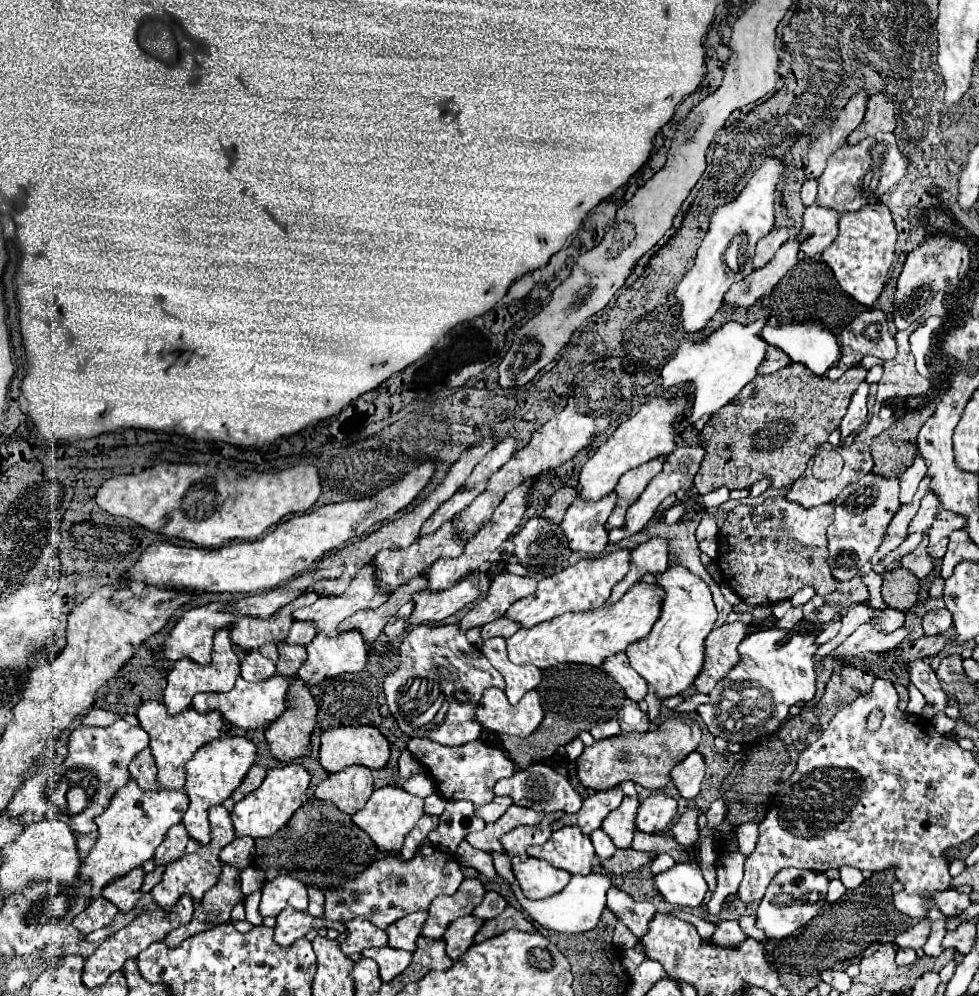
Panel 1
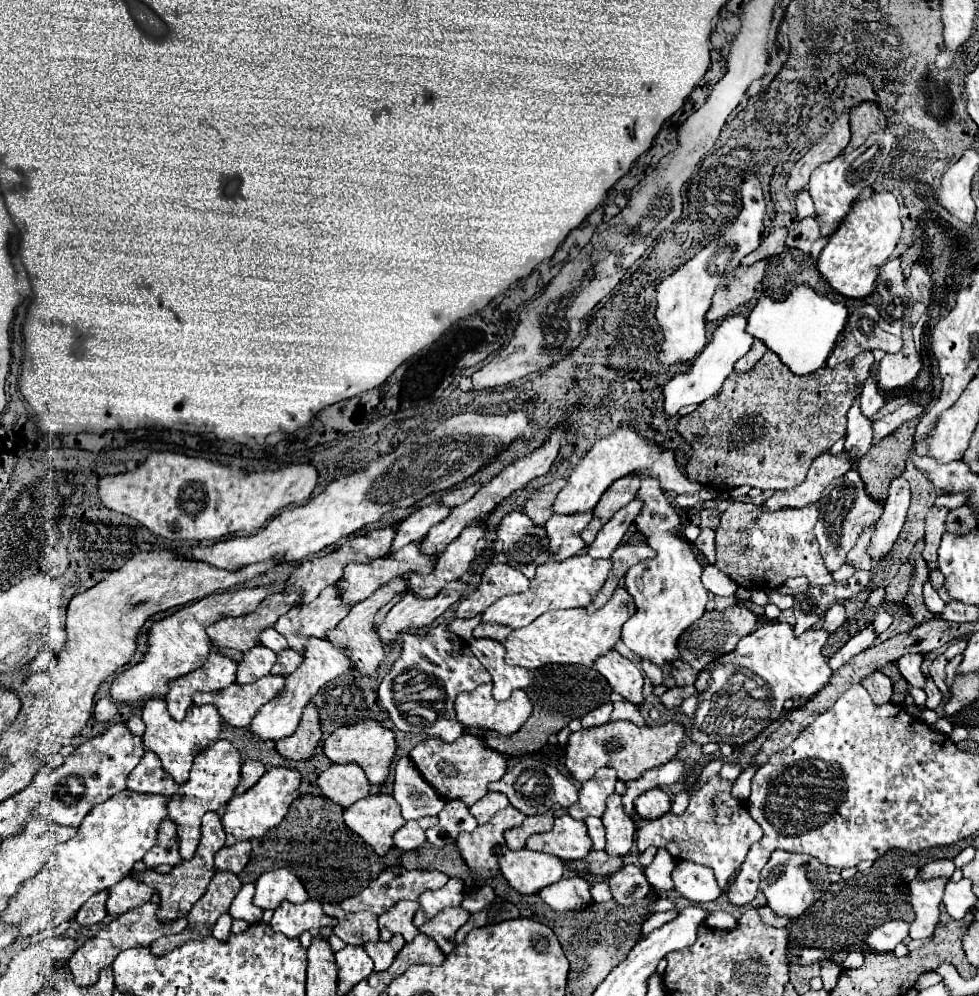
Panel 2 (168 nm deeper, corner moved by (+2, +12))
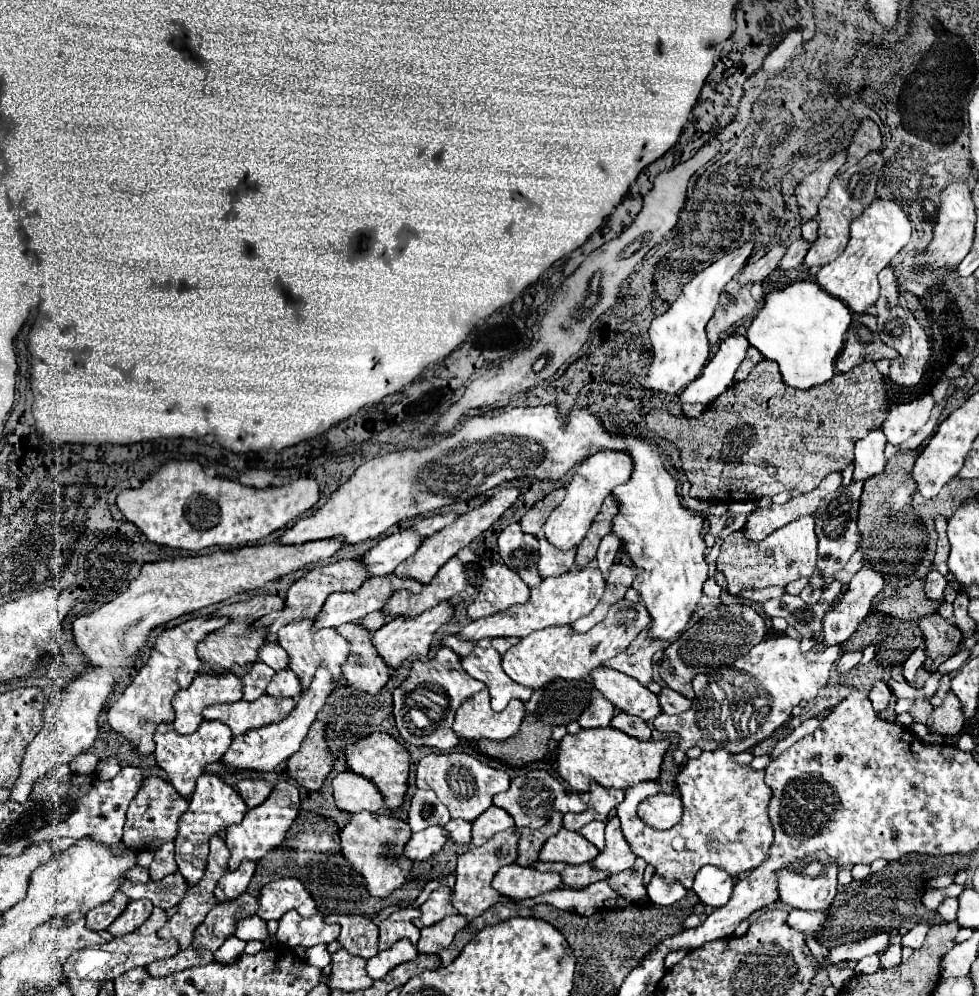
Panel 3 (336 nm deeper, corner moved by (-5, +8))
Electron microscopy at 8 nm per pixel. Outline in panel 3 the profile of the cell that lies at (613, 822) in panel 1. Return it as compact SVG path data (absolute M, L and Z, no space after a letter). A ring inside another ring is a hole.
M610 817L606 821L606 847L592 861L596 869L606 869L610 873L620 873L634 865L636 857L630 849L626 837L622 837L622 829L618 825L618 817Z

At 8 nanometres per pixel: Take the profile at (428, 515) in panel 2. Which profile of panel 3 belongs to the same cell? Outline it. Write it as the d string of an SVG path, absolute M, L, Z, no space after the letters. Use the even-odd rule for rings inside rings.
M402 529L394 535L384 537L376 547L372 547L362 561L368 565L370 575L388 575L394 573L394 569L408 559L418 547L422 545L424 537L418 537L414 529Z

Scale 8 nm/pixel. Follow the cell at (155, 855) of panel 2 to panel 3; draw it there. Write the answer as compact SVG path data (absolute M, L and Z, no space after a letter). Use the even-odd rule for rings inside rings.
M166 841L162 843L156 853L154 853L154 861L150 865L150 877L156 881L156 879L162 879L174 871L178 871L176 867L176 861L174 861L174 843Z

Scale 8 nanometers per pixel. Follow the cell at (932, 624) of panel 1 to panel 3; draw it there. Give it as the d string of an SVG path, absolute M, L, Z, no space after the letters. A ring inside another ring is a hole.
M932 569L926 575L926 585L924 585L926 597L932 599L932 601L944 601L944 589L946 589L946 585L948 585L946 577L942 577L936 569Z

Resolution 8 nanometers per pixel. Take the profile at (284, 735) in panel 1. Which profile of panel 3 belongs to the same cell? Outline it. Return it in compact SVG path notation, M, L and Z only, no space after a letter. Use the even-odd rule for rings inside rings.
M314 721L298 753L294 753L294 757L288 759L288 773L302 787L316 791L322 787L330 771L332 771L332 753L326 745L322 723Z

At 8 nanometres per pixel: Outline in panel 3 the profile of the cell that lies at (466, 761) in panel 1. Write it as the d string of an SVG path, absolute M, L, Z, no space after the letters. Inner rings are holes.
M430 753L418 763L416 785L420 789L432 789L448 807L452 819L474 821L492 805L492 797L496 793L508 789L510 777L506 771L494 769L468 753Z

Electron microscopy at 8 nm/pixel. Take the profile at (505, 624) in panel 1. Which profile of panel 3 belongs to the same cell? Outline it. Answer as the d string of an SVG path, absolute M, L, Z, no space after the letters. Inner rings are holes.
M492 637L490 639L490 645L500 653L500 655L504 655L512 645L516 645L520 639L516 639L516 637Z

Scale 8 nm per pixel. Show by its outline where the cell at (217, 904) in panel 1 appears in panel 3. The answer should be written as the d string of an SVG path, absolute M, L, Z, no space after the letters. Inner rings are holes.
M242 893L242 897L236 897L236 901L218 901L218 903L214 905L214 909L206 915L206 919L204 919L204 921L198 925L198 929L194 931L194 941L190 943L190 947L178 951L174 957L166 957L166 959L162 959L162 961L150 963L150 965L148 965L150 975L152 975L152 977L164 977L164 975L170 975L170 973L188 969L188 967L192 967L192 965L206 965L206 963L214 961L216 949L224 943L226 937L234 935L236 921L242 919L242 917L254 915L256 909L258 909L258 899L254 899L254 897L248 895L248 893Z

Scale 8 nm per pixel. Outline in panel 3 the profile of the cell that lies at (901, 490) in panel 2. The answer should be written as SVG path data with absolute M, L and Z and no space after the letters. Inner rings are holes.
M864 565L854 579L848 583L846 593L838 605L824 619L824 645L844 643L860 625L860 621L870 613L872 599L884 587L882 573L874 571L872 565Z

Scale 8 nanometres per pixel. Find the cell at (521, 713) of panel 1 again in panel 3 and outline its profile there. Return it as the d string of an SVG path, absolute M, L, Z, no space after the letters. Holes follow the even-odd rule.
M482 689L480 693L468 697L456 711L454 731L464 739L494 739L504 741L514 737L526 715L524 701L510 701L510 705L496 713L490 707L490 693Z

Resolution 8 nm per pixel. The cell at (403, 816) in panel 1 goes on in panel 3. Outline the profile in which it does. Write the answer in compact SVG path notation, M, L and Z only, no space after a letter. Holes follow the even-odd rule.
M366 811L354 813L352 819L346 823L346 827L342 829L340 833L342 853L352 863L352 867L358 873L362 873L364 885L372 895L386 897L406 881L412 869L412 861L404 855L404 845L410 839L410 835L412 831L406 821L394 815L366 813Z

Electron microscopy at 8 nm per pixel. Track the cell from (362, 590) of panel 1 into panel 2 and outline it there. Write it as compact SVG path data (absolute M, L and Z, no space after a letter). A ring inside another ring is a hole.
M333 585L327 587L315 601L291 607L273 627L287 639L289 649L303 655L307 639L327 639L327 631L335 629L349 609L349 605L339 605L339 593L335 593Z

